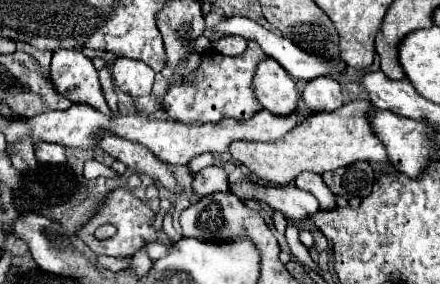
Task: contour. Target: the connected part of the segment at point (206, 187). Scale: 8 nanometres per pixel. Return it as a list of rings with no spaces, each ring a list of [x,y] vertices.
[[[213,165],[213,167],[205,167],[201,169],[195,177],[193,177],[193,193],[199,195],[199,197],[205,197],[205,195],[211,195],[211,193],[217,193],[217,191],[229,191],[229,181],[227,181],[227,175],[221,167]]]

